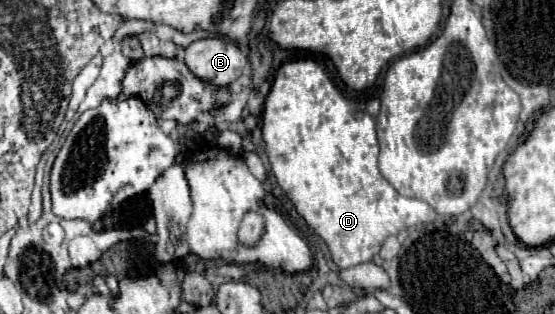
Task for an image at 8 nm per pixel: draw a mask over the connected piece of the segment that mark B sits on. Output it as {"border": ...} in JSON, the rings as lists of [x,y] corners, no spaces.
{"border":[[[209,37],[193,41],[185,49],[185,63],[199,79],[205,79],[215,87],[223,87],[231,85],[241,75],[249,59],[237,43],[221,37]]]}

